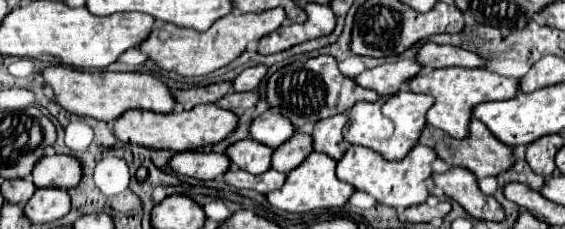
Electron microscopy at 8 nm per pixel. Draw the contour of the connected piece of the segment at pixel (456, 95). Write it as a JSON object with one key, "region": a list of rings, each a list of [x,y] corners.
{"region":[[[447,66],[447,68],[435,68],[433,72],[419,76],[413,76],[405,82],[403,88],[411,92],[431,94],[435,98],[435,104],[427,112],[427,124],[441,128],[453,138],[467,136],[467,124],[471,120],[471,108],[479,102],[489,100],[509,100],[517,92],[517,78],[505,78],[497,72],[491,72],[487,68],[461,68],[461,66]]]}

